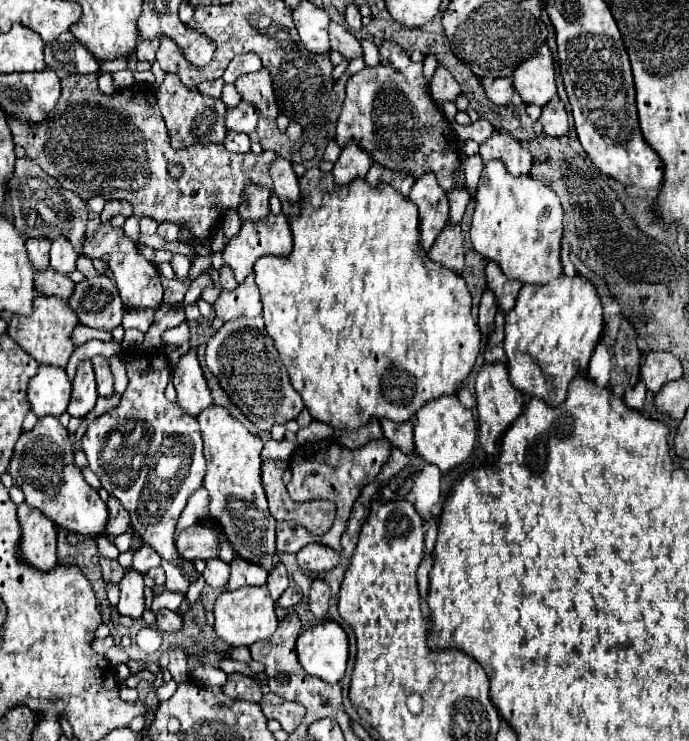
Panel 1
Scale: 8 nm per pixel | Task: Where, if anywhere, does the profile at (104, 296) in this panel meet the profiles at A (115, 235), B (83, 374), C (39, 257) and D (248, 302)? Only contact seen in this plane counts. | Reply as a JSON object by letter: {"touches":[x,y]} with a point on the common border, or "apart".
{"A":{"touches":[118,294]},"B":"apart","C":"apart","D":"apart"}

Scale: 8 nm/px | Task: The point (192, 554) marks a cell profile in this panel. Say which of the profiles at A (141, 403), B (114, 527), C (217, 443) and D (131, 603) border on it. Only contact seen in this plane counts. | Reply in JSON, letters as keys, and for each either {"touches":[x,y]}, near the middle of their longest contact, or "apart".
{"A":{"touches":[178,550]},"B":"apart","C":{"touches":[221,526]},"D":"apart"}

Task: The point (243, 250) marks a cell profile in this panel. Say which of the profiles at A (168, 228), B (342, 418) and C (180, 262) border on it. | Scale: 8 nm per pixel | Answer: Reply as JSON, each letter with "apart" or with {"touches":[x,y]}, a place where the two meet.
{"A":"apart","B":{"touches":[278,254]},"C":"apart"}

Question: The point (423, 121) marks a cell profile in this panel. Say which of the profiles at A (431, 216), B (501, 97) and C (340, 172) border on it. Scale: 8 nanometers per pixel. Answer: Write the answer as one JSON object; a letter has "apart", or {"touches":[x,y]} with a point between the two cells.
{"A":{"touches":[435,178]},"B":"apart","C":{"touches":[361,146]}}

